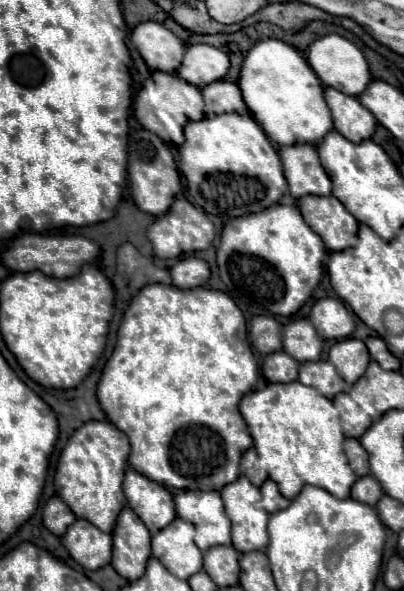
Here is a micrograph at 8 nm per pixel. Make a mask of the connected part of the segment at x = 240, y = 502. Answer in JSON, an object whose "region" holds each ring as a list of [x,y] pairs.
{"region":[[[245,476],[221,490],[225,512],[233,526],[233,546],[239,552],[265,550],[269,514],[259,506],[261,492]]]}

